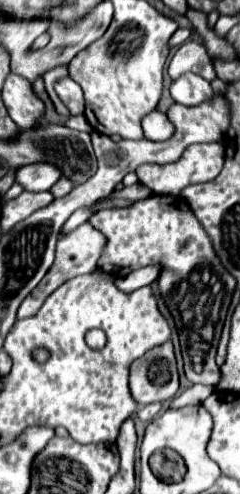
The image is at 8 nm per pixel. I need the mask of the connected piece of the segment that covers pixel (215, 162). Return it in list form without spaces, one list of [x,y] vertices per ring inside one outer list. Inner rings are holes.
[[[199,143],[199,145],[189,145],[181,155],[181,159],[175,163],[143,163],[137,167],[136,174],[139,181],[151,187],[151,191],[157,195],[179,195],[179,191],[191,183],[213,181],[221,173],[221,167],[223,167],[221,143]]]

